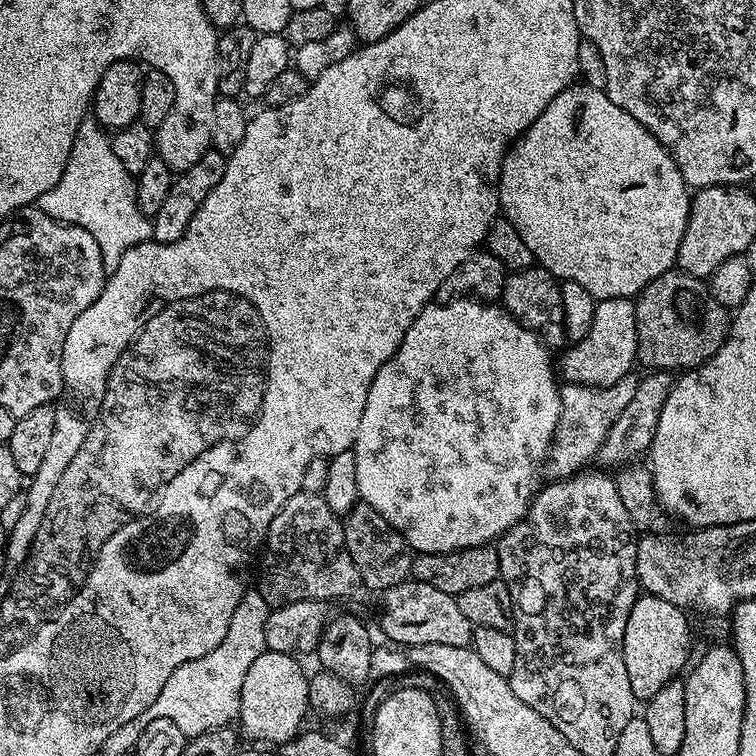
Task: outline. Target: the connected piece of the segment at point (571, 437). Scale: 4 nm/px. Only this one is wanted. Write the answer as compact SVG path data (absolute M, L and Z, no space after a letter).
M629 374L605 388L593 388L590 384L571 382L561 387L560 425L552 433L552 447L548 449L546 461L546 472L552 475L549 477L574 476L595 461L602 442L606 442L606 434L610 434L610 426L614 426L618 414L622 414L623 408L630 402L636 382L637 377Z

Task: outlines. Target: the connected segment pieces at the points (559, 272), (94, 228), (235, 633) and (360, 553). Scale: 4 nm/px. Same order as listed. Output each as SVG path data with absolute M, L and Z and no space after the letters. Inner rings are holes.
M573 82L568 85L528 129L521 134L519 140L508 149L504 157L504 165L500 167L500 211L503 219L509 220L518 230L522 242L526 242L526 247L530 249L533 261L539 267L548 271L551 276L563 282L578 282L578 286L586 286L590 294L597 300L609 300L610 298L635 298L640 295L640 291L645 288L654 278L662 274L673 271L677 267L678 246L682 246L682 234L688 225L688 215L690 214L690 189L688 183L682 178L674 158L667 148L654 138L641 126L622 106L614 106L610 102L607 92L603 88L596 88L593 84L583 82Z
M92 118L84 119L78 126L78 134L74 138L70 158L66 162L66 170L62 170L58 186L54 186L54 190L46 190L46 194L40 196L38 207L59 224L82 226L82 230L94 234L94 242L98 242L98 250L102 250L104 266L108 270L114 270L118 266L126 250L152 240L152 221L142 214L136 204L136 182L133 173L128 172L123 162L114 154L109 133Z
M245 591L238 602L238 610L234 610L234 618L230 618L226 638L222 638L222 642L218 642L210 654L182 662L182 666L178 666L178 670L166 678L166 686L162 686L158 698L154 698L147 715L151 718L170 718L170 722L174 722L174 726L178 726L178 730L189 738L215 728L229 727L240 714L242 682L250 666L254 666L254 658L267 649L266 620L269 611L270 605L260 592Z
M357 502L342 520L346 550L356 567L356 574L361 585L373 588L376 594L383 594L388 588L398 586L412 575L413 551L404 536L394 525L386 522L374 506Z

